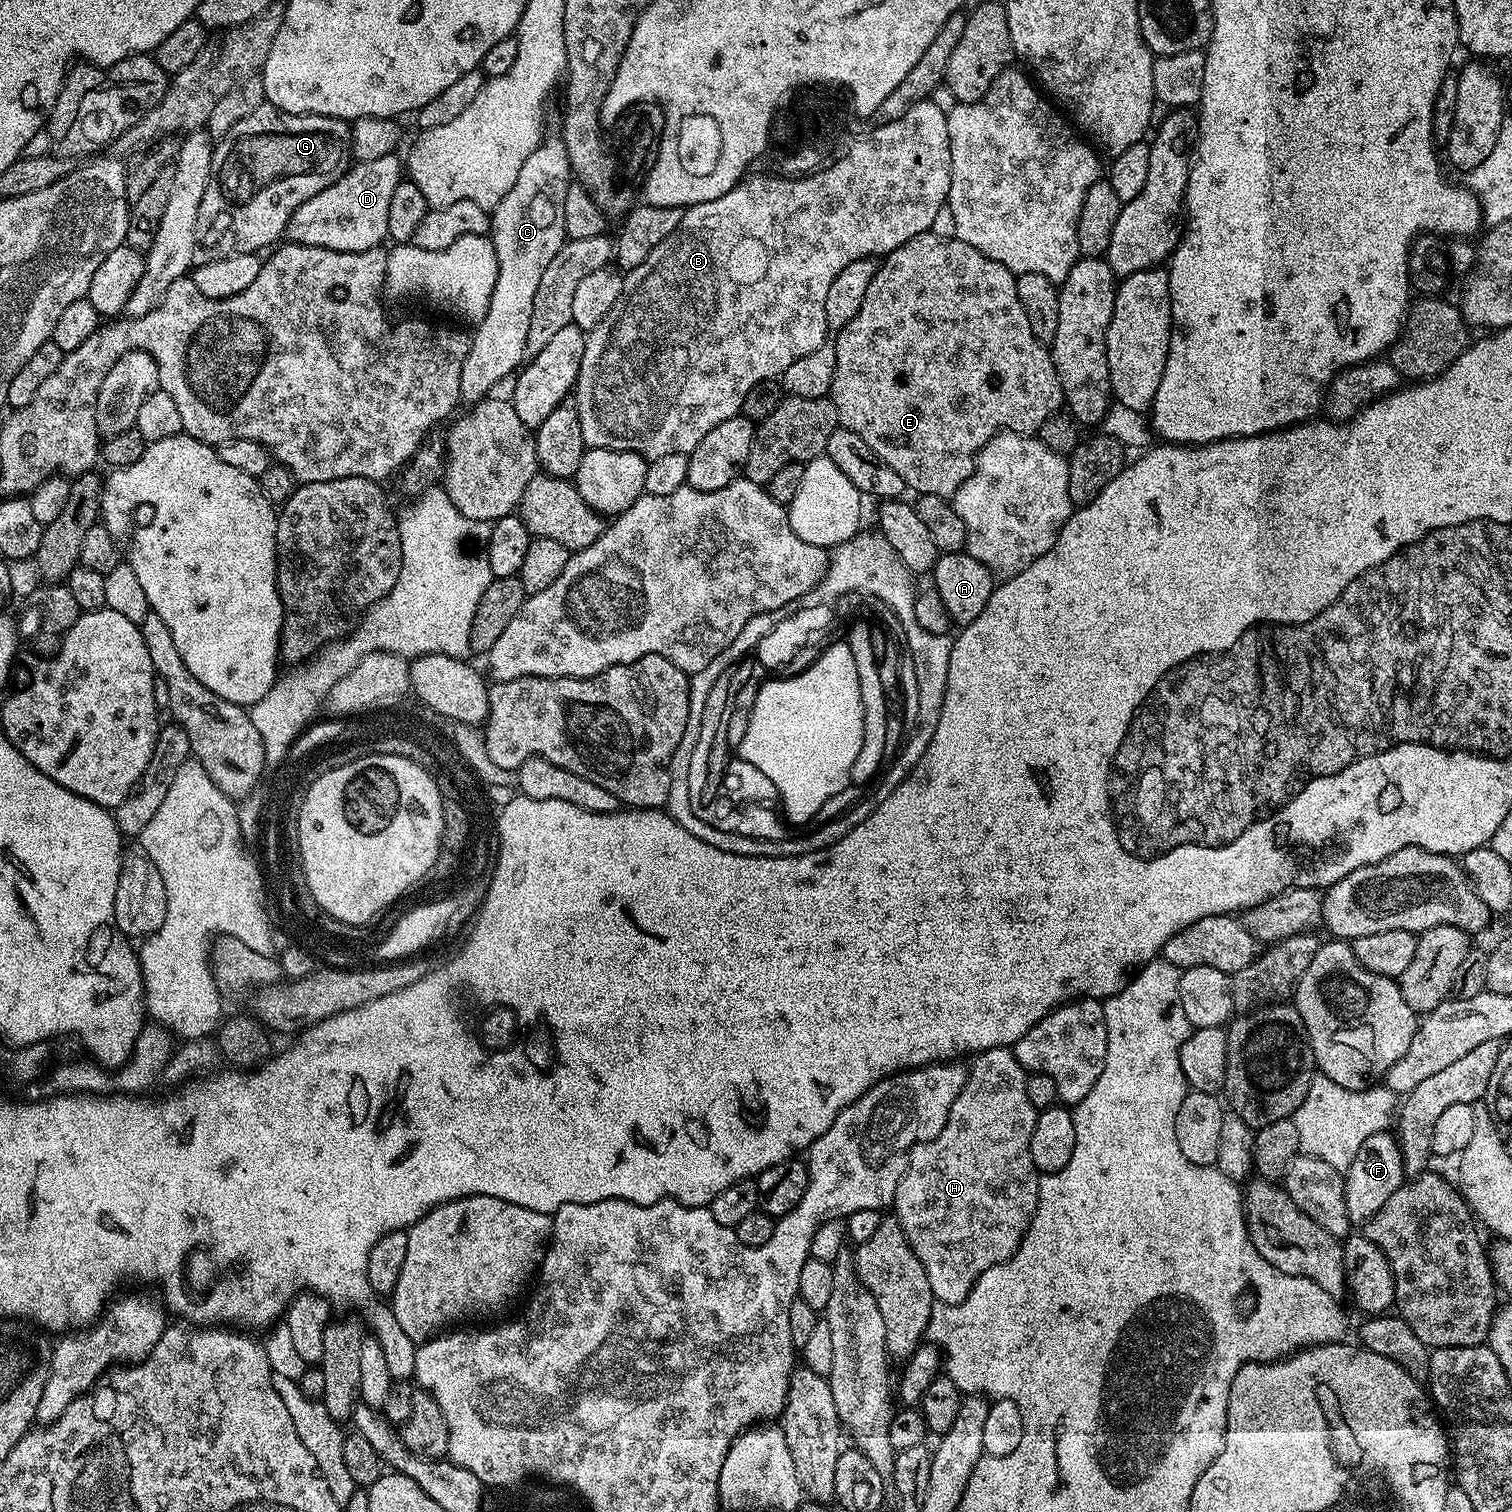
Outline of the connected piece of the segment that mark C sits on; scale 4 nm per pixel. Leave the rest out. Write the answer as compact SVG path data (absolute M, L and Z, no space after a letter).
M559 134L545 135L540 145L526 158L518 182L510 186L506 198L490 212L490 239L498 254L498 278L490 306L470 336L466 362L462 362L460 399L465 405L485 399L494 382L515 373L525 363L526 333L534 310L534 293L546 266L563 246L566 190L574 183L566 142Z

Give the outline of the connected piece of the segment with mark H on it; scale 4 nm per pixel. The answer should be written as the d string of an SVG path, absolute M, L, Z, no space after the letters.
M991 1048L979 1053L976 1060L968 1068L968 1080L964 1083L964 1088L954 1098L954 1102L948 1107L948 1117L946 1126L932 1140L925 1140L915 1144L908 1154L908 1165L902 1174L902 1178L896 1187L896 1197L892 1199L891 1207L896 1208L894 1218L902 1226L906 1234L908 1244L914 1250L918 1262L922 1262L922 1270L926 1270L926 1279L930 1282L933 1301L940 1304L957 1304L970 1294L974 1282L990 1270L990 1266L998 1266L1006 1262L1018 1250L1022 1238L1028 1232L1030 1222L1034 1218L1034 1210L1038 1206L1038 1190L1040 1189L1040 1176L1036 1171L1034 1162L1030 1158L1030 1134L1034 1130L1038 1112L1033 1108L1030 1098L1026 1098L1026 1082L1029 1073L1024 1071L1024 1067L1018 1062L1015 1051L1012 1048Z

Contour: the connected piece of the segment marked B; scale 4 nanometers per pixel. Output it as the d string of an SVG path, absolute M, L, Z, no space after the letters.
M929 98L911 104L902 118L894 118L894 122L876 124L875 127L876 136L864 140L864 144L856 144L856 148L852 148L852 156L836 164L832 172L824 172L824 176L789 182L778 175L754 174L752 184L744 185L740 192L732 192L732 196L716 200L716 204L704 204L704 208L696 208L696 212L682 212L674 234L658 242L642 266L627 269L618 302L614 302L610 314L606 314L606 318L602 318L602 322L598 322L598 326L587 333L584 341L574 403L578 410L578 423L582 426L585 449L609 448L637 452L647 461L663 458L666 454L692 452L694 446L698 446L698 442L702 442L702 438L706 438L706 434L718 426L718 422L741 415L746 394L750 394L750 389L758 386L758 382L776 380L786 366L798 362L798 358L806 358L806 354L826 343L830 336L826 326L826 294L844 267L867 256L883 258L898 250L898 246L910 242L910 238L931 229L938 210L947 205L950 190L948 114L943 113Z

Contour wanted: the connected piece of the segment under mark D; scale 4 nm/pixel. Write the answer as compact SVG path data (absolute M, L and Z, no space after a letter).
M399 155L374 158L370 162L356 162L326 190L314 194L294 214L288 223L287 239L294 244L322 246L339 252L361 252L381 247L388 235L390 197L394 186L402 179L402 160Z

